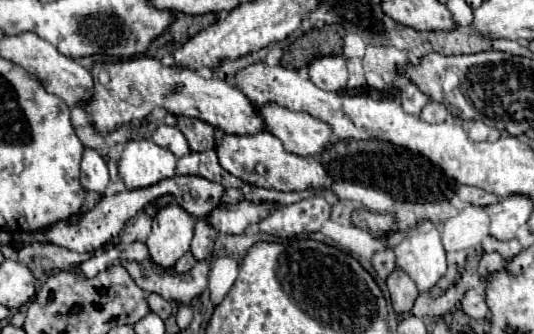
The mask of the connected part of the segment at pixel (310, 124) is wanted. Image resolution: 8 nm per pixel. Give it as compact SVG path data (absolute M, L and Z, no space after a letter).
M265 105L263 117L267 129L283 141L283 147L289 153L301 157L317 155L333 141L331 127L309 113L289 111L279 105Z

